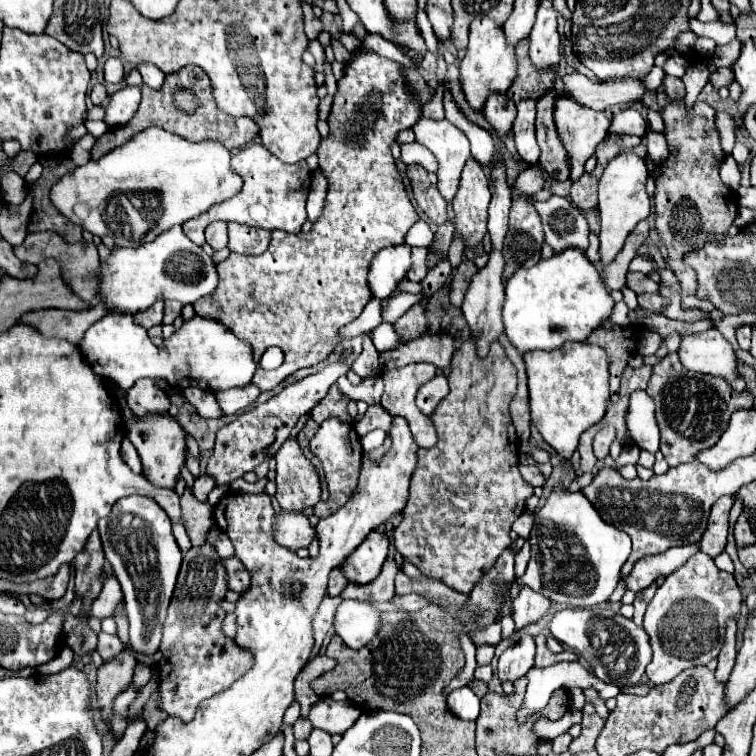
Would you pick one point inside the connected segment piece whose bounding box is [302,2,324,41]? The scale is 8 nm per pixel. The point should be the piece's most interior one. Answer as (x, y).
(313, 26)

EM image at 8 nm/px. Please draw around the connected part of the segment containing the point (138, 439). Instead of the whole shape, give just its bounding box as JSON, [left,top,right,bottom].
[128,415,186,489]

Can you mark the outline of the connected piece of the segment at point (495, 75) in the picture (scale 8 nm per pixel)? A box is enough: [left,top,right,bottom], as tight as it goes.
[460,17,516,111]

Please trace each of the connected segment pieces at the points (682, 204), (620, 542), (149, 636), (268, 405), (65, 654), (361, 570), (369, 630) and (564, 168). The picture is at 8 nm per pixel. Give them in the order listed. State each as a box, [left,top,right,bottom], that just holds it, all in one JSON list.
[[656,101,738,295],[522,487,632,607],[98,495,182,655],[206,361,350,487],[37,646,74,676],[340,531,388,583],[334,601,380,649],[536,91,570,181]]

